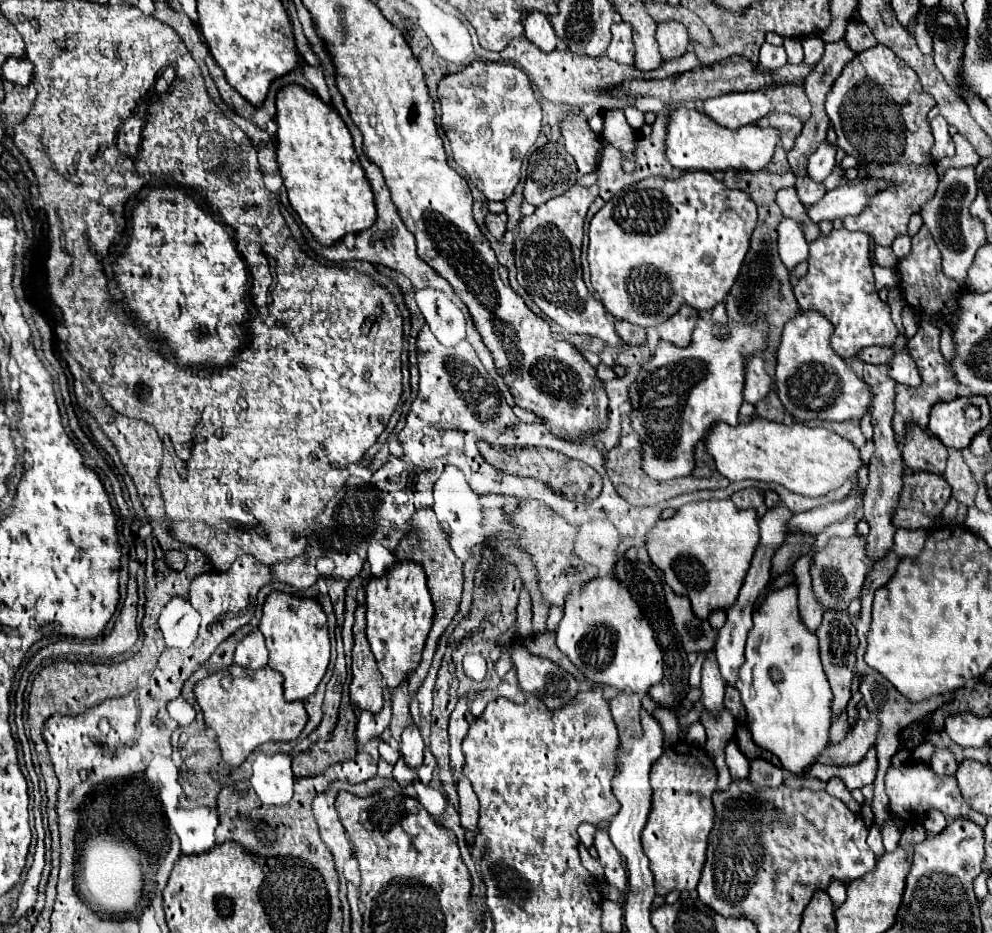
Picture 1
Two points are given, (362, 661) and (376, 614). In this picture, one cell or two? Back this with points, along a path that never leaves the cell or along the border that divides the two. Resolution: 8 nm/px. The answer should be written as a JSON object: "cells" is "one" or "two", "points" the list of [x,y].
{"cells":"two","points":[[364,589],[366,600],[366,637],[369,641],[371,652],[375,657],[377,668],[381,673],[385,686]]}

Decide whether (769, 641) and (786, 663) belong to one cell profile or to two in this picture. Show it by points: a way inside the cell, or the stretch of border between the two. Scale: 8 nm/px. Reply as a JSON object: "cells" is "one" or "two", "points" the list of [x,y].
{"cells":"one","points":[[779,653]]}

